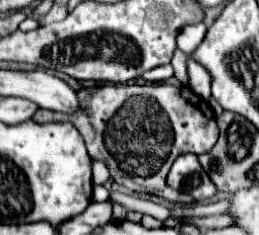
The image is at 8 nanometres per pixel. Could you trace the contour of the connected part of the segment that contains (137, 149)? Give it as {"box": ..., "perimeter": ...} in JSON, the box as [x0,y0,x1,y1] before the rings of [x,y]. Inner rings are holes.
{"box":[32,83,218,191],"perimeter":[[[168,83],[148,85],[100,85],[80,89],[80,111],[76,115],[60,115],[60,111],[38,109],[32,117],[36,123],[70,121],[84,137],[88,155],[106,163],[116,183],[124,183],[138,191],[138,173],[158,173],[156,161],[142,161],[142,153],[172,153],[172,161],[182,153],[208,153],[218,141],[218,125],[212,107],[190,87],[174,87]]]}

